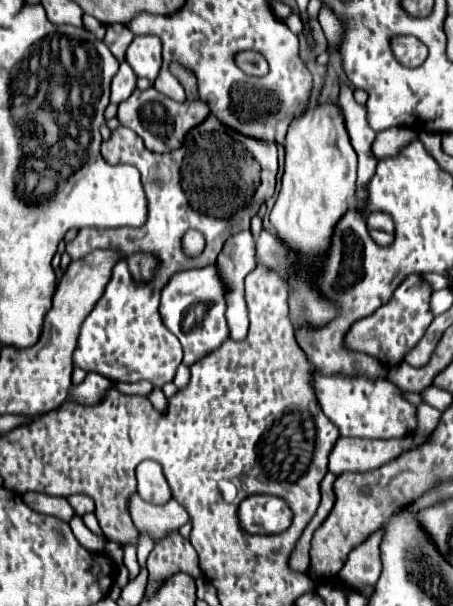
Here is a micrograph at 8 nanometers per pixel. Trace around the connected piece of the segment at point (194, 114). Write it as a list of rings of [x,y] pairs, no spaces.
[[[191,80],[191,84],[187,84],[187,96],[189,96],[187,102],[177,104],[177,102],[169,100],[167,96],[159,94],[155,88],[147,88],[143,92],[135,90],[125,102],[119,104],[117,118],[119,118],[121,126],[127,126],[133,132],[137,132],[151,152],[159,152],[159,154],[173,152],[175,148],[179,148],[179,144],[183,144],[187,132],[209,116],[209,108],[203,102],[199,102],[199,98],[197,98],[195,80]]]

